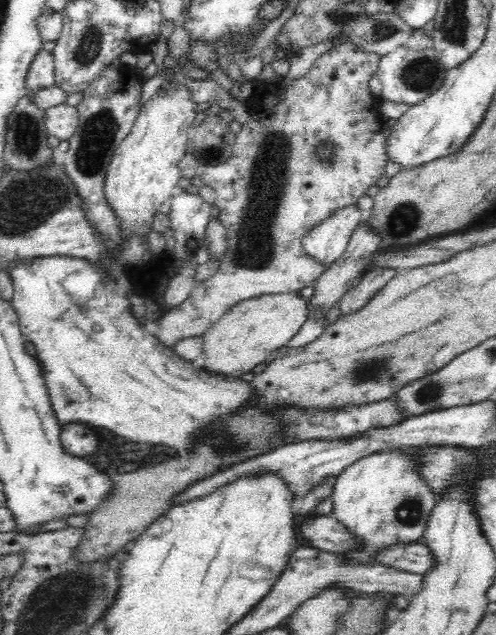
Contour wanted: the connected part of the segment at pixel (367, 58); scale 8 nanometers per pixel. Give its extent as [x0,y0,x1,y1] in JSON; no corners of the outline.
[155,41,388,348]

